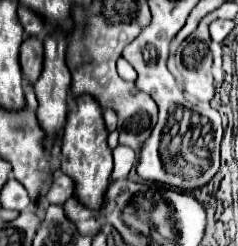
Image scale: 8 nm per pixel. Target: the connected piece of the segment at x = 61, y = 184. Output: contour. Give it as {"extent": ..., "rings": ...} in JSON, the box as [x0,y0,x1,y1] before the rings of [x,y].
{"extent":[45,173,73,205],"rings":[[[57,173],[51,187],[49,187],[49,191],[47,191],[47,195],[45,195],[45,199],[51,205],[63,205],[71,195],[73,195],[71,179],[67,175],[63,175],[63,173]]]}

